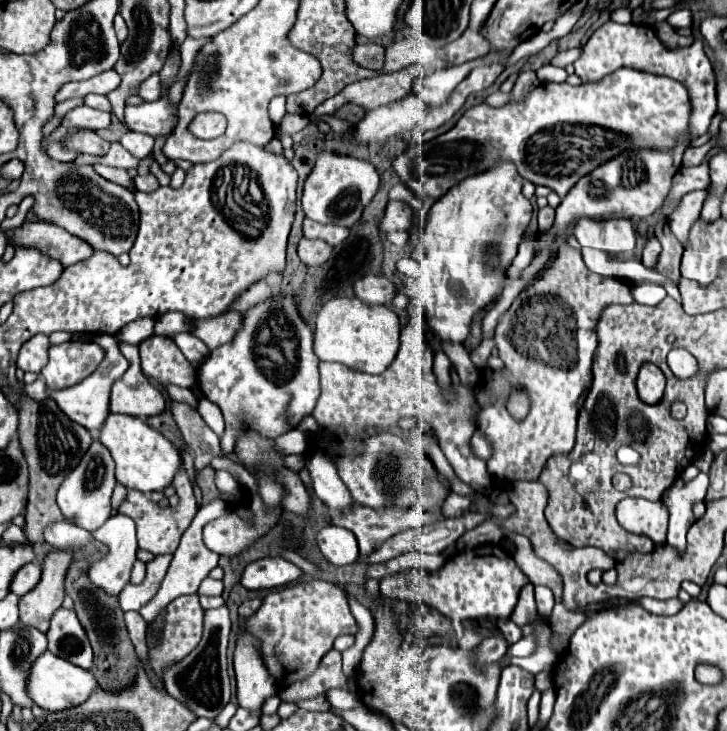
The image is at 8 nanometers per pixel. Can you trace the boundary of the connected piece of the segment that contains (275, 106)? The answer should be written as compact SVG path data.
M275 96L269 104L269 118L273 120L273 124L281 124L285 116L285 96Z

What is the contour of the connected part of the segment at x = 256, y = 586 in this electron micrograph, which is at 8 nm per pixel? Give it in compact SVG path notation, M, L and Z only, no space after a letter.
M261 558L251 564L247 564L241 584L247 590L265 590L265 588L277 588L283 584L297 582L303 576L303 570L295 564L287 562L285 558Z

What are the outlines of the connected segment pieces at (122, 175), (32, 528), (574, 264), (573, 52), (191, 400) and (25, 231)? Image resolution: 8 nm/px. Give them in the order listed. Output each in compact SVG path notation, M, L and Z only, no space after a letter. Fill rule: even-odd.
M93 164L93 170L95 170L99 176L103 176L103 178L115 182L115 184L121 184L121 186L129 186L129 184L133 182L133 180L129 178L129 174L127 174L125 170L121 170L121 168L109 168L109 166L103 166L103 164Z
M9 384L1 386L1 390L5 392L5 396L13 402L13 406L19 412L19 442L21 448L25 452L27 464L29 464L29 504L25 510L25 536L33 542L39 544L43 542L43 532L49 524L55 522L69 522L57 502L55 502L55 492L59 488L59 484L65 478L65 466L77 466L79 460L83 458L83 454L87 452L89 444L93 442L89 430L81 430L81 426L77 426L75 422L69 422L69 418L65 418L65 414L61 414L61 410L57 410L57 404L51 398L45 398L43 402L33 402L33 398L29 398L23 390L21 384L21 392L13 390Z
M561 244L557 248L555 260L549 264L549 268L543 270L543 274L525 290L521 292L513 306L505 312L505 316L499 320L499 326L495 330L495 342L499 350L499 358L505 362L505 368L501 372L491 372L485 380L485 384L493 390L495 402L491 406L485 406L479 416L479 428L485 432L487 440L493 446L493 456L487 462L487 470L497 480L537 480L541 468L545 466L547 458L551 454L567 454L571 452L575 444L575 430L577 430L577 412L579 412L579 398L587 392L587 386L593 378L591 366L593 356L597 350L597 332L595 322L599 318L599 312L603 306L609 304L633 304L631 286L627 282L617 278L605 278L595 272L591 272L577 248L571 248L569 244ZM527 324L549 324L549 340L545 340L543 328L527 326ZM513 386L523 386L531 398L531 410L525 420L515 420L507 408L505 398L509 396Z
M571 48L571 50L559 52L555 56L555 60L551 60L551 64L555 64L555 66L567 66L567 64L573 64L577 58L579 58L579 48Z
M167 386L167 394L171 396L171 400L175 402L183 402L191 408L197 408L197 398L189 388L177 388L177 386Z
M33 222L17 230L7 230L7 234L13 236L15 244L23 244L23 246L37 244L39 250L59 260L63 266L71 266L93 254L93 248L87 242L49 222Z

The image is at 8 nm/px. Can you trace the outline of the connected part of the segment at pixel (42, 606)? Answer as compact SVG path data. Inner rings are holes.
M71 550L51 552L43 562L41 582L19 598L19 620L21 624L33 626L47 632L51 614L61 606L65 596L65 570L69 570Z

